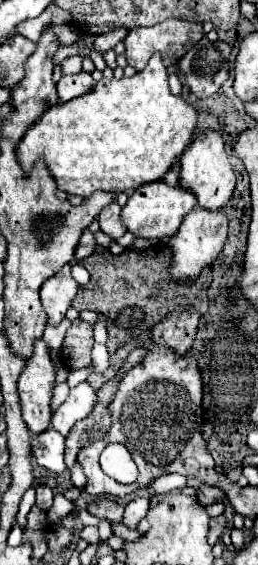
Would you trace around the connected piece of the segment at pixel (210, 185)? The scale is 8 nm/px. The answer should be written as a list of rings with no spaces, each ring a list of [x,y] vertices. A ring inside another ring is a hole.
[[[213,129],[201,131],[191,143],[191,147],[181,155],[179,163],[181,163],[181,185],[185,185],[185,189],[191,189],[195,193],[201,207],[219,209],[227,205],[235,189],[235,171],[229,163],[229,155],[225,151],[225,141],[221,133]]]

